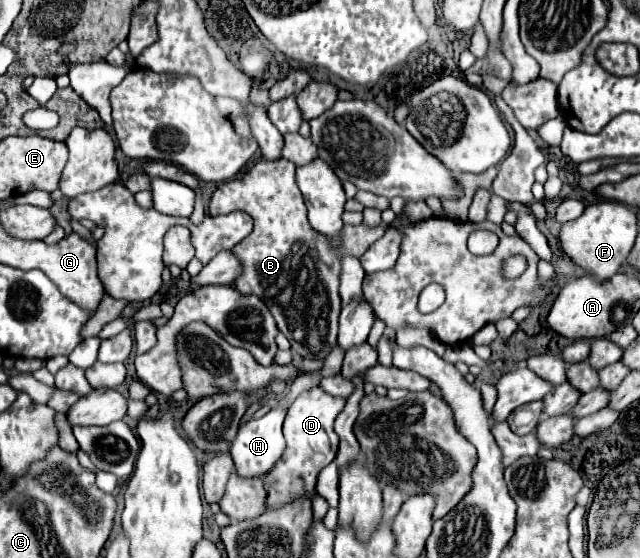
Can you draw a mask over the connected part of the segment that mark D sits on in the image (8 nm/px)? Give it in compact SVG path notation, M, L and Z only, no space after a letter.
M321 386L305 390L289 406L285 424L283 424L287 448L283 456L279 458L279 462L275 464L275 470L271 470L271 474L263 478L267 484L267 492L269 492L267 508L273 510L277 506L291 502L291 498L299 498L303 494L309 494L309 498L315 496L315 482L317 482L319 470L327 466L329 462L333 462L337 456L339 436L333 430L333 424L339 412L343 410L343 406L345 406L345 398L331 396Z

